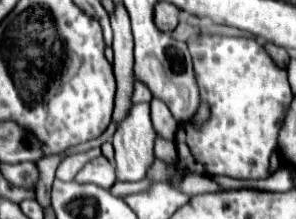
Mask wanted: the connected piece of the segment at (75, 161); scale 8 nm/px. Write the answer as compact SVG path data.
M94 147L94 149L88 149L88 151L82 151L82 153L72 153L68 155L56 169L56 177L60 181L72 181L74 175L94 157L100 155L100 147Z

